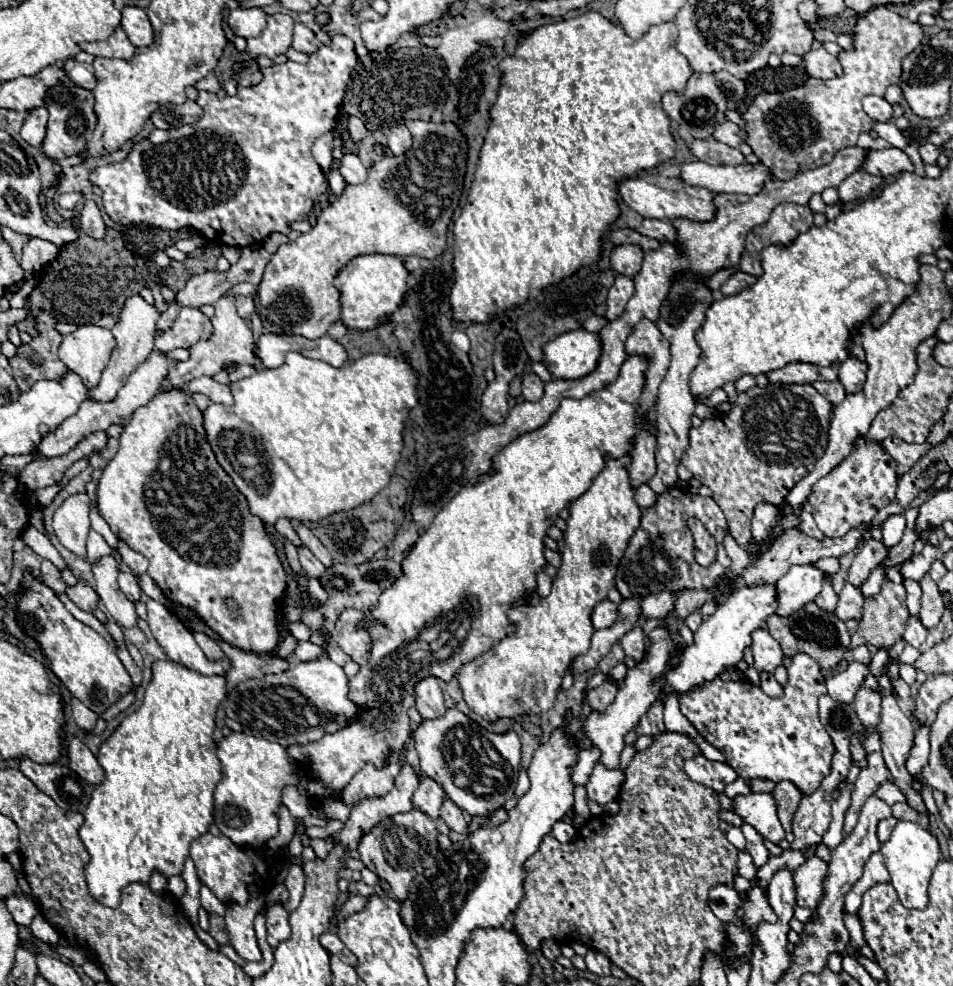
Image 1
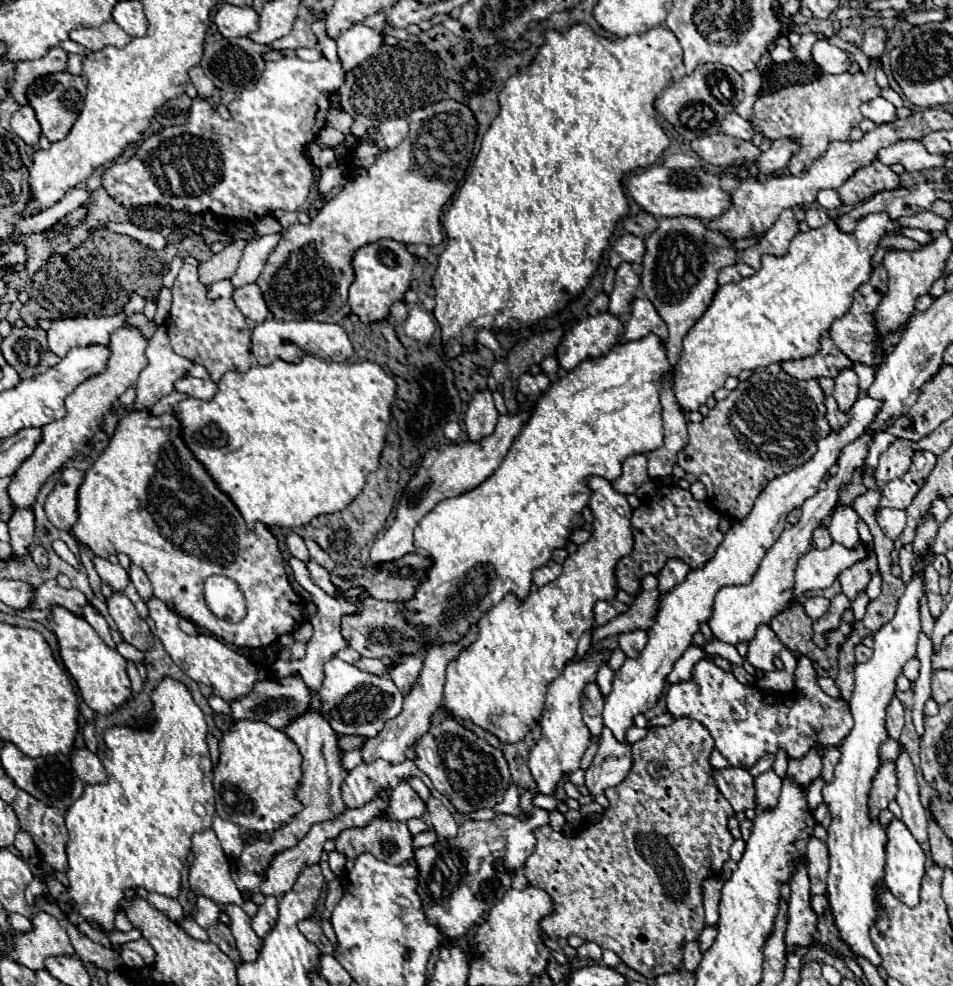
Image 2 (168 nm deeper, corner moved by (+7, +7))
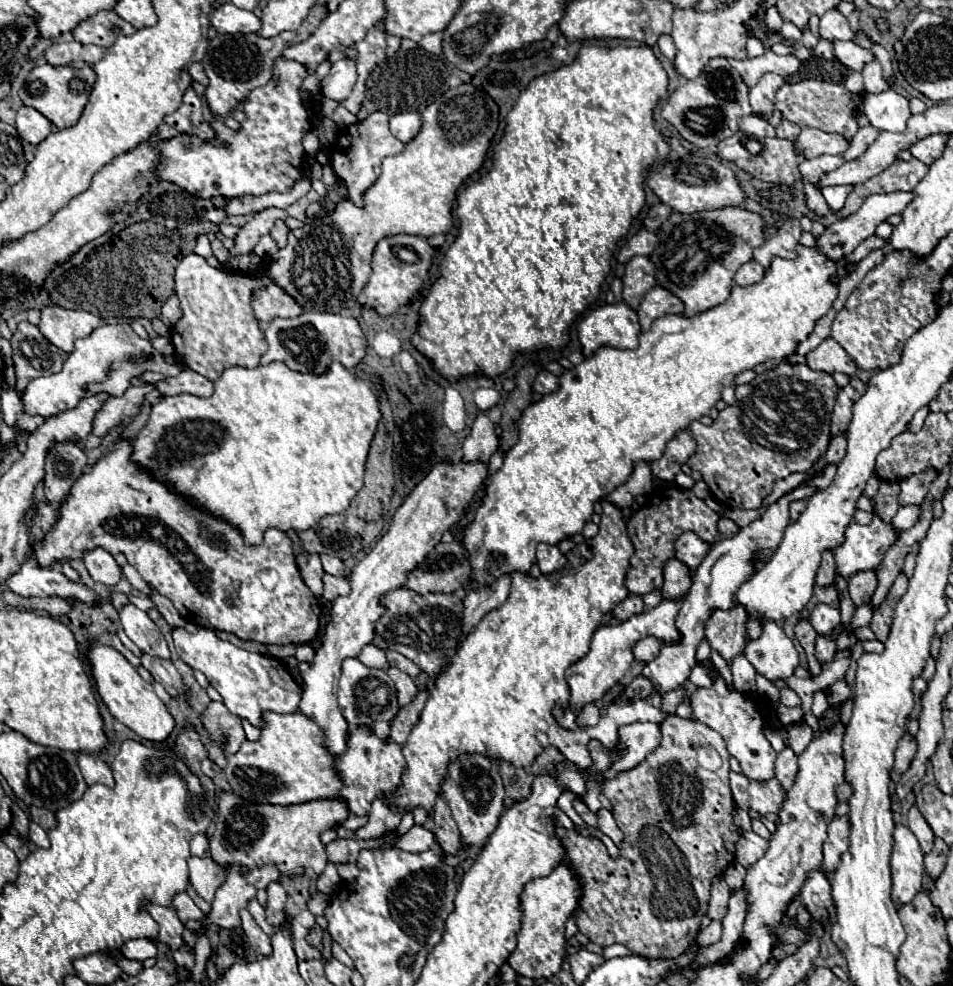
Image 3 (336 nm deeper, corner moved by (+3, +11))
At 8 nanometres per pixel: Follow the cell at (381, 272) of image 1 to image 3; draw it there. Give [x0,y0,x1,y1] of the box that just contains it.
[363,235,435,315]

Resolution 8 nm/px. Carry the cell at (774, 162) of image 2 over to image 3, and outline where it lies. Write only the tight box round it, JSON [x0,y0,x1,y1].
[793,129,849,159]

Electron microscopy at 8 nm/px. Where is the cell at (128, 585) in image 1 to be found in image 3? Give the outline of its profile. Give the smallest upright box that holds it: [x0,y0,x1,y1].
[85,549,123,587]

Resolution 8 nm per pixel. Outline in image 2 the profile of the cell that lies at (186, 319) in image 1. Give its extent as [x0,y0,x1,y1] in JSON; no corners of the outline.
[167,263,251,383]

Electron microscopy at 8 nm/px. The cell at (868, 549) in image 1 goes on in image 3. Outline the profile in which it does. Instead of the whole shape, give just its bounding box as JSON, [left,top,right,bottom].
[849,569,877,607]

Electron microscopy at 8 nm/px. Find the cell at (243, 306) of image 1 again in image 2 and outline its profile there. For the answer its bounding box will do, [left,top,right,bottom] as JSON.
[233,283,273,323]

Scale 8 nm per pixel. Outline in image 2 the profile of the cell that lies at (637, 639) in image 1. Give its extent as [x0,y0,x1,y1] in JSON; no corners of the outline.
[619,631,647,657]

